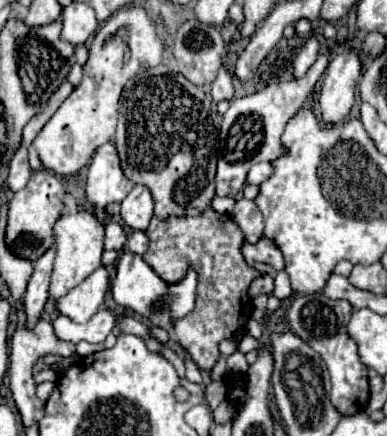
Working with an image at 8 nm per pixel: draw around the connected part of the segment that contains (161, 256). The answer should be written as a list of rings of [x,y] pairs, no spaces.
[[[205,210],[205,214],[193,218],[179,216],[167,222],[153,216],[145,234],[149,236],[149,250],[143,254],[143,260],[163,282],[179,282],[185,278],[189,266],[197,270],[195,308],[185,318],[173,322],[173,332],[191,360],[201,370],[211,370],[219,360],[219,342],[245,330],[245,324],[251,316],[251,300],[247,296],[247,288],[251,280],[259,276],[259,272],[253,270],[241,254],[245,244],[243,232],[231,220],[231,216]]]

